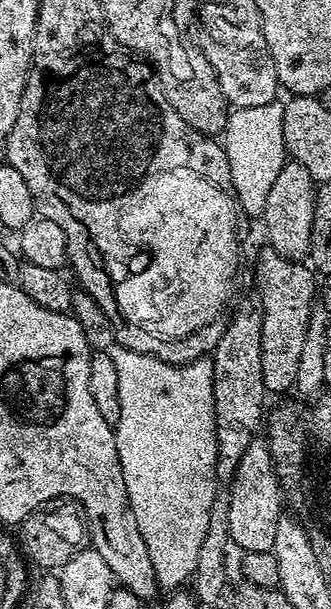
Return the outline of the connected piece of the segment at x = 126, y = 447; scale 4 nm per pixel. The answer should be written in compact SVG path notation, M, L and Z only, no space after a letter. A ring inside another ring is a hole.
M122 343L113 344L108 349L109 358L117 368L117 393L121 397L121 417L113 425L115 428L115 440L117 441L117 457L121 461L121 473L125 477L125 489L129 493L129 505L133 509L133 517L137 517L137 529L141 531L141 537L145 539L145 549L149 551L149 561L153 561L153 573L156 584L164 587L164 592L171 593L182 588L183 583L199 567L199 554L201 553L201 541L205 541L205 533L209 529L209 517L213 509L217 480L215 466L217 465L217 429L215 428L215 414L213 413L213 365L210 358L204 357L193 360L191 363L180 365L167 363L158 354L146 355L143 351L134 351L134 346Z

